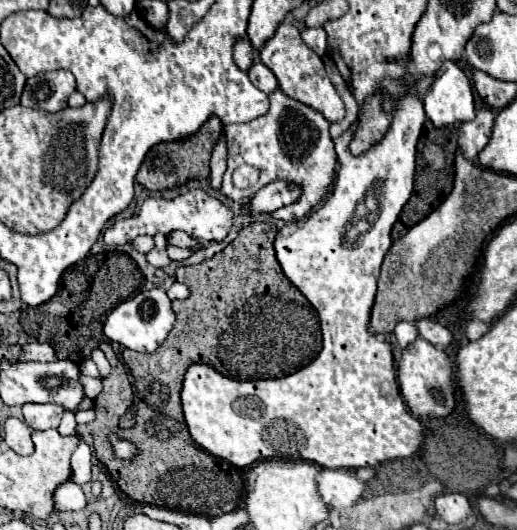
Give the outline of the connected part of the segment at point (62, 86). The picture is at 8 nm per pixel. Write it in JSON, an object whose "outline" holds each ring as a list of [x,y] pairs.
{"outline":[[[70,70],[40,72],[26,80],[22,104],[26,108],[40,108],[58,112],[68,106],[68,96],[76,90],[76,78]]]}

